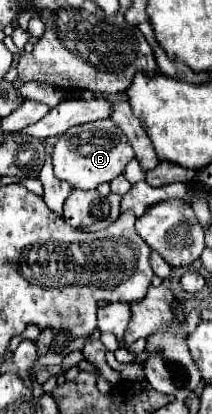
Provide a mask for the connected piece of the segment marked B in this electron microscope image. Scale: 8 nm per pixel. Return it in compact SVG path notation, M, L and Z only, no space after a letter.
M98 119L68 129L58 139L52 153L54 175L62 181L68 181L76 189L96 189L100 183L110 183L132 159L134 149L128 143L128 137L124 131L120 131L120 127L116 127L116 123L112 123L112 119Z

